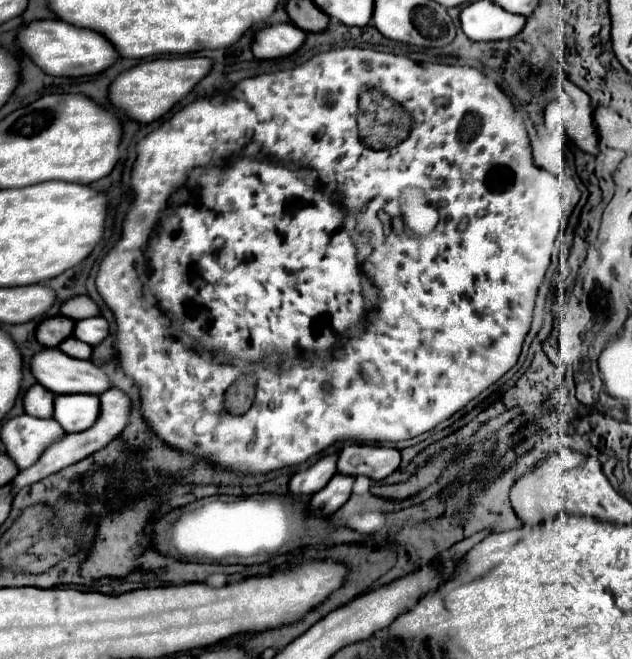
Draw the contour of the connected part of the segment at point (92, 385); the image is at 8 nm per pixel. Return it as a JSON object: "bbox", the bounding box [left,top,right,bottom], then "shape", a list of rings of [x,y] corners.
{"bbox":[31,348,109,394],"shape":[[[45,348],[31,358],[31,374],[53,394],[103,394],[109,380],[89,360],[77,360],[57,348]]]}

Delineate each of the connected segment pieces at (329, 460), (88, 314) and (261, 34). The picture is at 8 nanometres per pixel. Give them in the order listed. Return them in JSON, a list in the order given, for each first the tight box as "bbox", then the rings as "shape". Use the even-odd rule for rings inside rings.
[{"bbox":[289,454,337,496],"shape":[[[329,454],[319,462],[315,462],[309,470],[297,472],[289,480],[289,492],[295,496],[311,496],[319,488],[323,488],[333,478],[335,472],[337,472],[337,454]]]},{"bbox":[61,296,99,320],"shape":[[[73,296],[61,304],[61,314],[71,320],[81,320],[99,316],[99,308],[89,296]]]},{"bbox":[251,24,305,60],"shape":[[[271,24],[257,30],[251,50],[255,58],[269,60],[295,52],[305,40],[305,32],[293,24]]]}]

